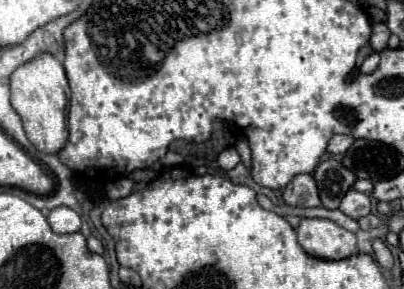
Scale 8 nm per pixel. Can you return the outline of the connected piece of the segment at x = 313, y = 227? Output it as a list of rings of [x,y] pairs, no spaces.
[[[304,218],[296,236],[302,250],[312,258],[342,260],[356,254],[356,236],[332,220]]]

